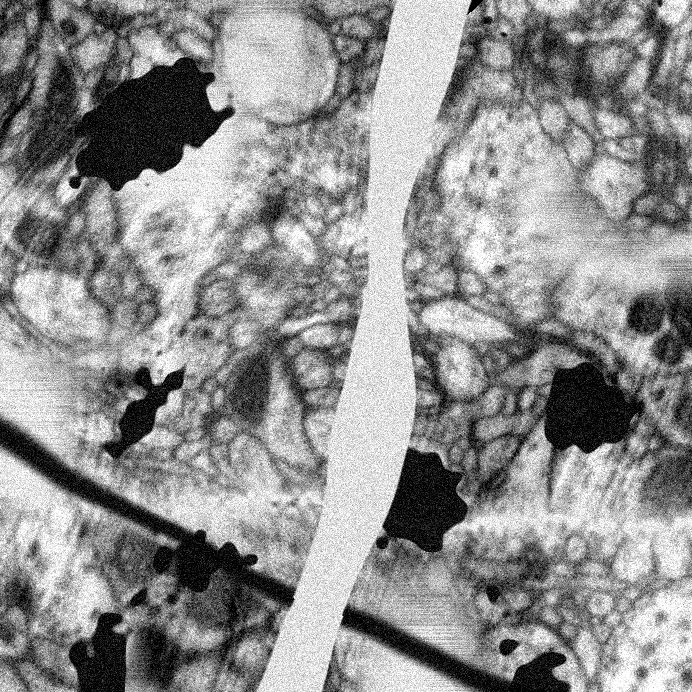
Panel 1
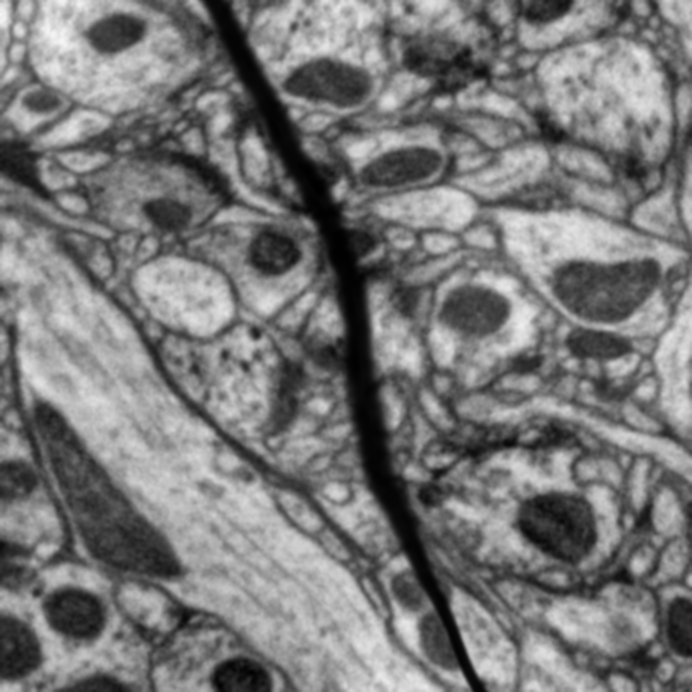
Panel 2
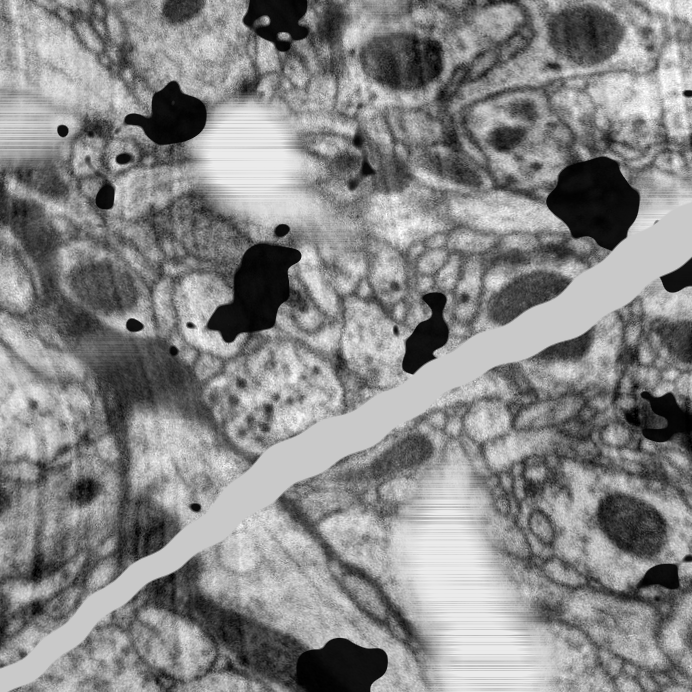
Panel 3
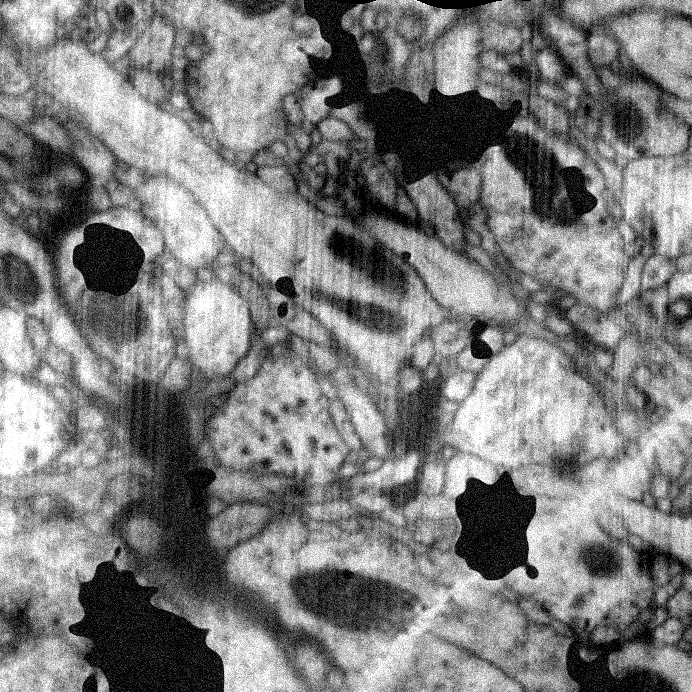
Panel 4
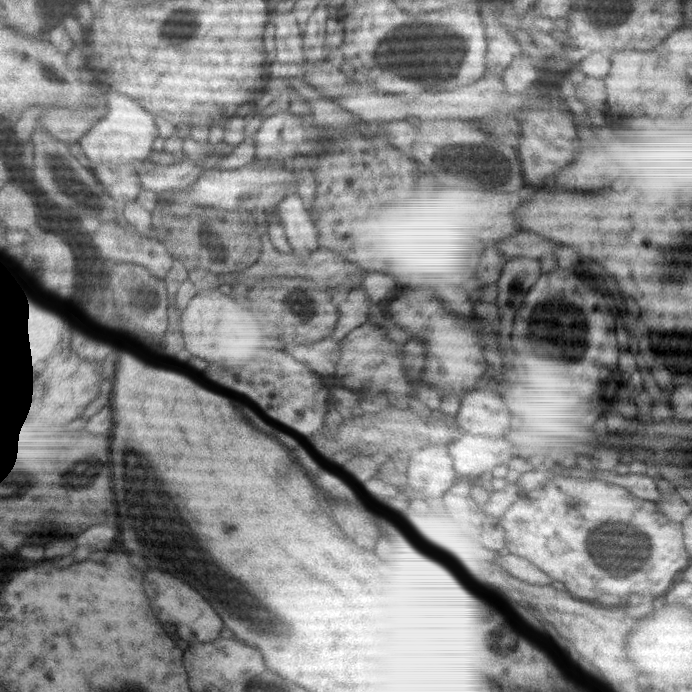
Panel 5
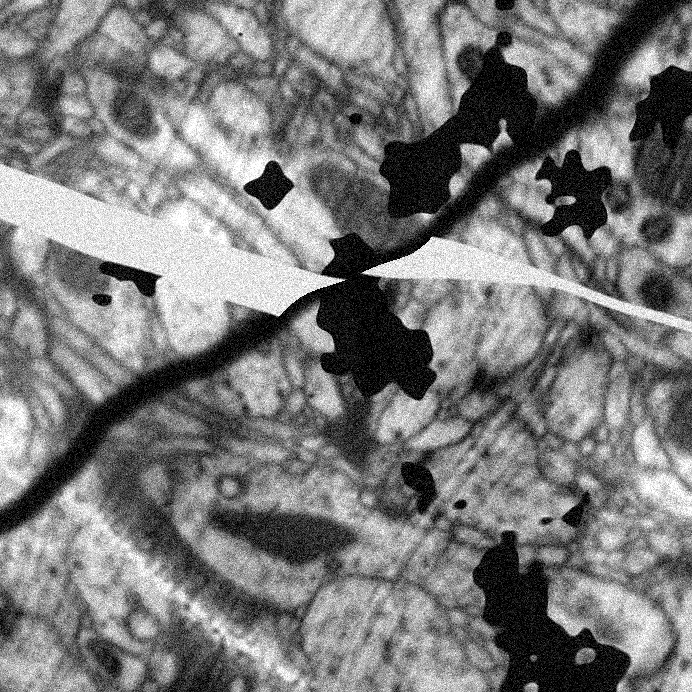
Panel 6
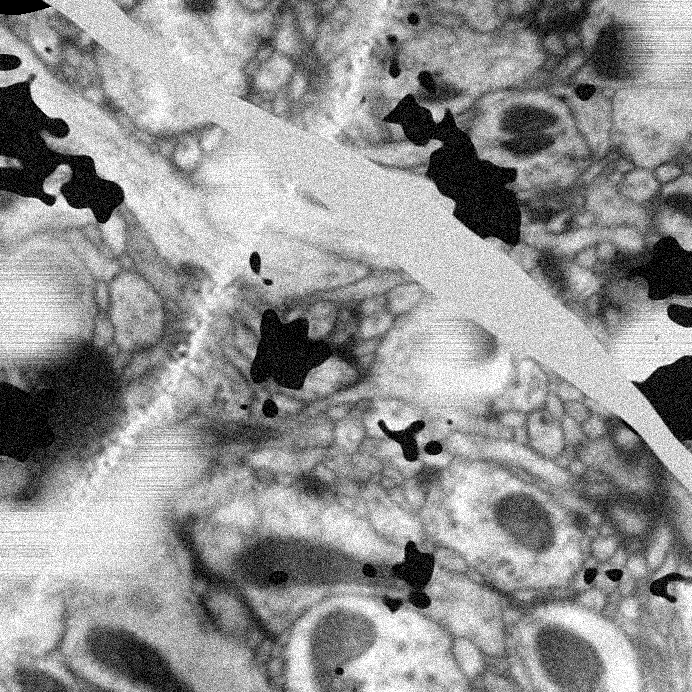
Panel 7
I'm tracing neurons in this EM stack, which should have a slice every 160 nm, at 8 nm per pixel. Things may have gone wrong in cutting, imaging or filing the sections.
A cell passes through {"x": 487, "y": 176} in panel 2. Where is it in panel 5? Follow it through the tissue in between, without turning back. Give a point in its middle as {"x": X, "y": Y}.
{"x": 594, "y": 168}

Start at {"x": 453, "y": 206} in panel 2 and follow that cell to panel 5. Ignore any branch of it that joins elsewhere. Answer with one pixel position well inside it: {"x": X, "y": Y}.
{"x": 490, "y": 216}

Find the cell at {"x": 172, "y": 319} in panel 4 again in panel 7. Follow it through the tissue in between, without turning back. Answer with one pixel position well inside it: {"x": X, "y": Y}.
{"x": 101, "y": 268}

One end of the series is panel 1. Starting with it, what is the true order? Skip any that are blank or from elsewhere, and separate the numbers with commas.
1, 6, 4, 7, 3, 5, 2

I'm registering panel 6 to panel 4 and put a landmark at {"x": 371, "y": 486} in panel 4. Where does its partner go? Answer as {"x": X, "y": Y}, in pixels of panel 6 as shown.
{"x": 318, "y": 430}

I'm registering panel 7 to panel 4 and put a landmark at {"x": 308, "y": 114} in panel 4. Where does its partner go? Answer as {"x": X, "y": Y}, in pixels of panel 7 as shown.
{"x": 259, "y": 82}

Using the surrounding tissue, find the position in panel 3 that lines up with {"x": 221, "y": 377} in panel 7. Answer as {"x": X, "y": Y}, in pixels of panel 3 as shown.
{"x": 315, "y": 382}

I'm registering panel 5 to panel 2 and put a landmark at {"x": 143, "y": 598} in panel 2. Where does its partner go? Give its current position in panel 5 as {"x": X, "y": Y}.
{"x": 182, "y": 600}

